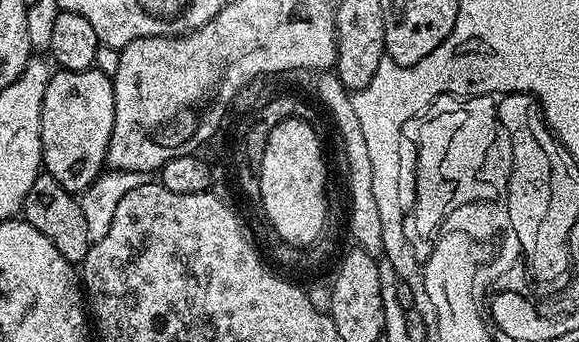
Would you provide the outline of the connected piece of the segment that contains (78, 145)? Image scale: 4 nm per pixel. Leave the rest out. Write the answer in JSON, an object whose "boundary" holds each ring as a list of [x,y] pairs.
{"boundary":[[[98,68],[82,71],[58,69],[51,76],[42,104],[42,164],[60,187],[75,195],[82,192],[103,172],[108,139],[114,122],[114,83]]]}

